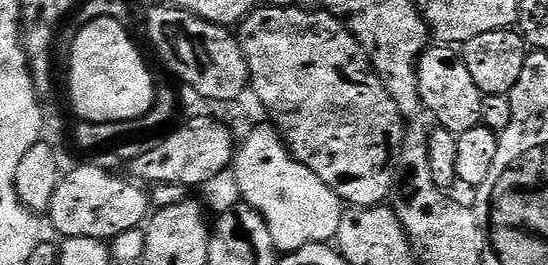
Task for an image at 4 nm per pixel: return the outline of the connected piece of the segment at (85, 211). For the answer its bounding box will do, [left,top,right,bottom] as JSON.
[48,165,152,242]

